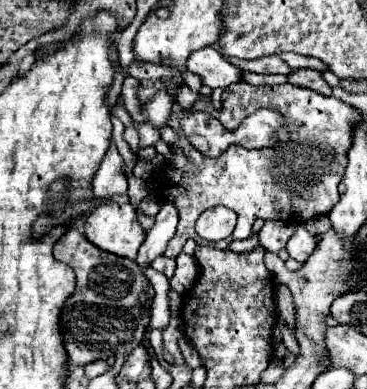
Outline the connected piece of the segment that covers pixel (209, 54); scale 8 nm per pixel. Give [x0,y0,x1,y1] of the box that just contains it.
[187,46,241,90]

